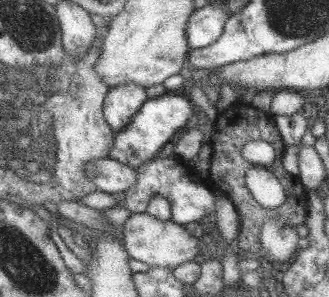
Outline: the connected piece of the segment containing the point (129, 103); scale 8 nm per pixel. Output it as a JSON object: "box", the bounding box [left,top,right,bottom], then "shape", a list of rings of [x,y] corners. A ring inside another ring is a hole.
{"box":[104,83,148,133],"shape":[[[131,83],[117,86],[107,93],[104,114],[116,133],[126,129],[142,108],[143,102],[148,99],[145,90],[146,87]]]}

